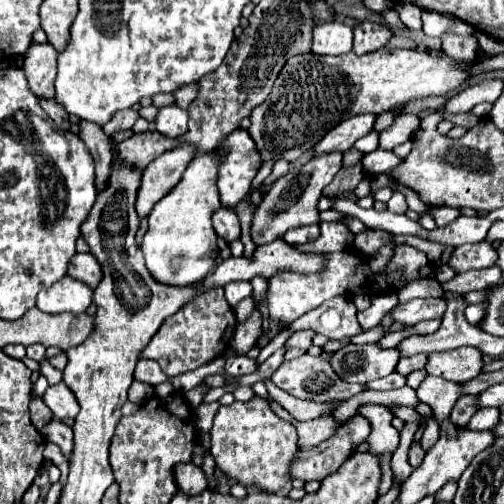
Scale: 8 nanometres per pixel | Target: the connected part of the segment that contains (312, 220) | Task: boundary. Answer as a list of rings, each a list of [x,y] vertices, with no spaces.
[[[330,152],[314,156],[308,164],[304,164],[298,172],[288,172],[286,176],[278,178],[268,194],[264,196],[262,204],[256,210],[256,218],[252,222],[252,240],[256,246],[268,244],[276,238],[282,238],[286,230],[306,226],[306,224],[318,224],[318,198],[322,196],[324,186],[332,182],[336,172],[342,168],[342,154]]]

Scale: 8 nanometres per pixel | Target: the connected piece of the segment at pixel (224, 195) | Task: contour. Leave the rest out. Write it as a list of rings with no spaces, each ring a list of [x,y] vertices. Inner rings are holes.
[[[242,128],[232,132],[218,150],[224,150],[218,168],[218,190],[222,206],[230,208],[238,204],[250,190],[252,178],[256,176],[262,160],[256,152],[254,140]]]

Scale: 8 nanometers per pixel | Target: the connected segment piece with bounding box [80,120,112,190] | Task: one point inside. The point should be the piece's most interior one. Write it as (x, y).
(98, 143)

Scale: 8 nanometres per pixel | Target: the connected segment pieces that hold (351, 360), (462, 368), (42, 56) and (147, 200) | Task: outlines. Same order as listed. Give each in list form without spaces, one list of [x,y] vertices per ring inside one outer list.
[[[348,344],[334,354],[330,366],[344,382],[364,384],[392,374],[398,364],[398,358],[400,356],[396,348],[382,350],[378,344],[366,346]]]
[[[472,346],[446,350],[446,352],[432,352],[428,354],[426,372],[430,376],[440,376],[452,382],[468,382],[474,380],[484,368],[482,352]]]
[[[32,44],[24,56],[24,74],[30,90],[38,98],[54,98],[54,78],[56,78],[56,58],[58,52],[52,44]]]
[[[180,144],[174,150],[164,152],[142,174],[142,186],[138,190],[138,200],[136,200],[136,210],[140,218],[148,216],[154,204],[164,198],[182,178],[184,170],[188,164],[196,158],[196,150],[192,144]]]

